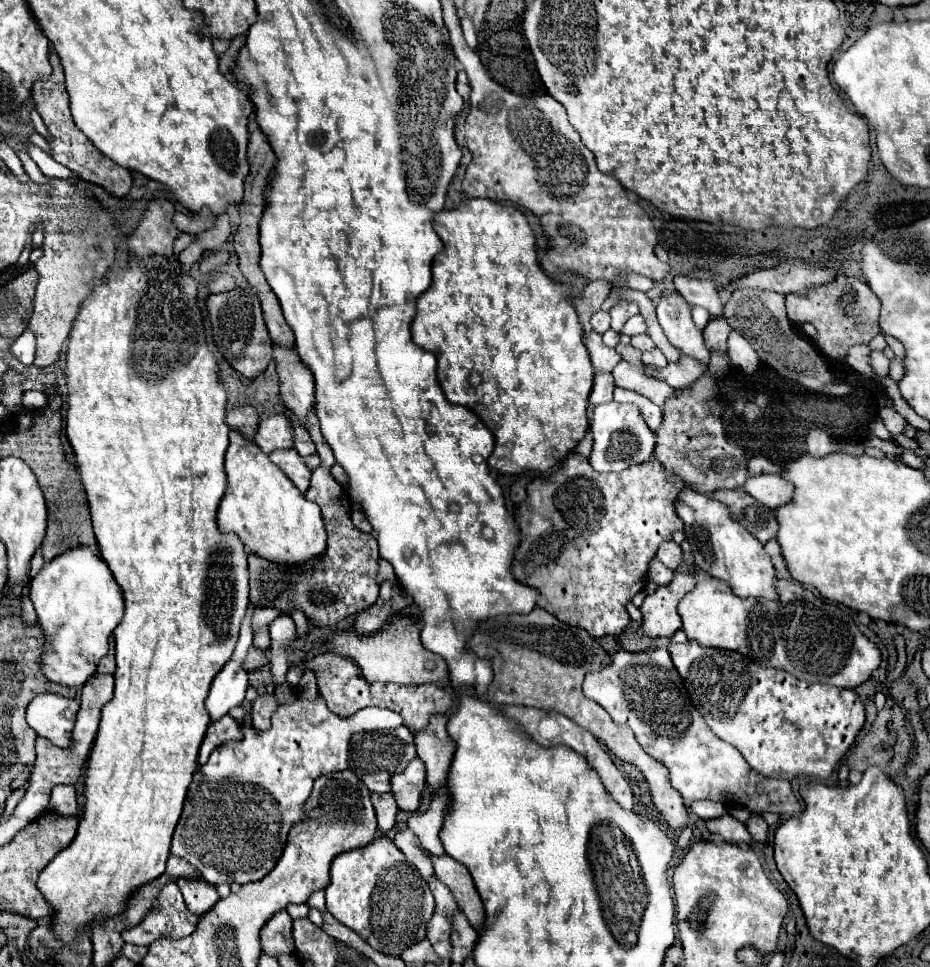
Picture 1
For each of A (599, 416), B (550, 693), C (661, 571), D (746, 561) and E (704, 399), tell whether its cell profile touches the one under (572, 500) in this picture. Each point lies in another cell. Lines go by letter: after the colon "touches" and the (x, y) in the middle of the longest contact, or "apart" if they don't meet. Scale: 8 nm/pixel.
A: touches (614, 472)
B: touches (569, 623)
C: touches (648, 566)
D: touches (676, 510)
E: touches (668, 472)

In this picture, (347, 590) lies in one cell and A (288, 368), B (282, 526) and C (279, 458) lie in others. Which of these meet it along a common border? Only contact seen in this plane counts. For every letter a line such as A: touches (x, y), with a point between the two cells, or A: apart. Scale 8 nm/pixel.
A: touches (308, 416)
B: touches (307, 561)
C: touches (309, 482)

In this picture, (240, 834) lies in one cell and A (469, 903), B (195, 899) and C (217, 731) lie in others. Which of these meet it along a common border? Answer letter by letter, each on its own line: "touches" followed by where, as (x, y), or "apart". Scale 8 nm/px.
A: apart
B: touches (207, 881)
C: touches (223, 743)

